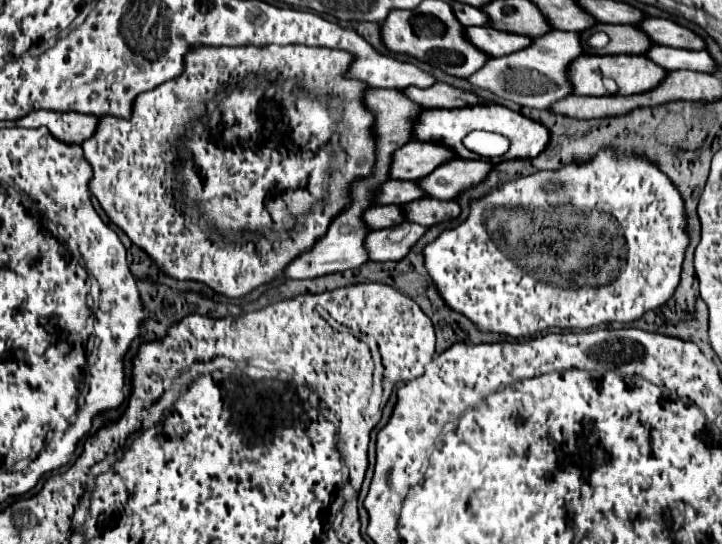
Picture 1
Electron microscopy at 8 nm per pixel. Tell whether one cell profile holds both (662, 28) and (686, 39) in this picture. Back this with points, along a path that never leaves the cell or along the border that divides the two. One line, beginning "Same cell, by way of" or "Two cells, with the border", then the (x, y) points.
Same cell, by way of (682, 41)

